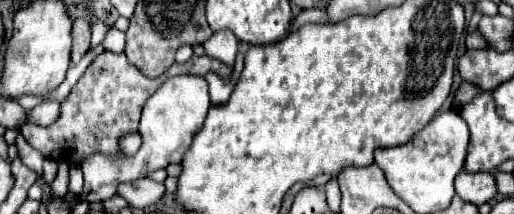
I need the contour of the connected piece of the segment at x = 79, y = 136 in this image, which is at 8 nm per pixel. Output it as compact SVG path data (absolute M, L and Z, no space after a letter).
M102 52L82 74L82 78L76 82L68 98L62 102L62 114L60 118L50 126L36 126L36 124L24 124L20 132L24 134L26 142L42 152L48 160L64 160L68 164L80 164L88 156L94 154L108 154L108 156L122 156L120 150L120 138L138 132L140 112L144 102L154 94L154 90L176 74L218 74L226 82L232 78L234 68L228 64L220 64L220 60L212 60L210 56L192 56L186 64L174 64L168 72L164 72L158 78L146 78L134 64L128 62L126 54L114 54L114 52Z

